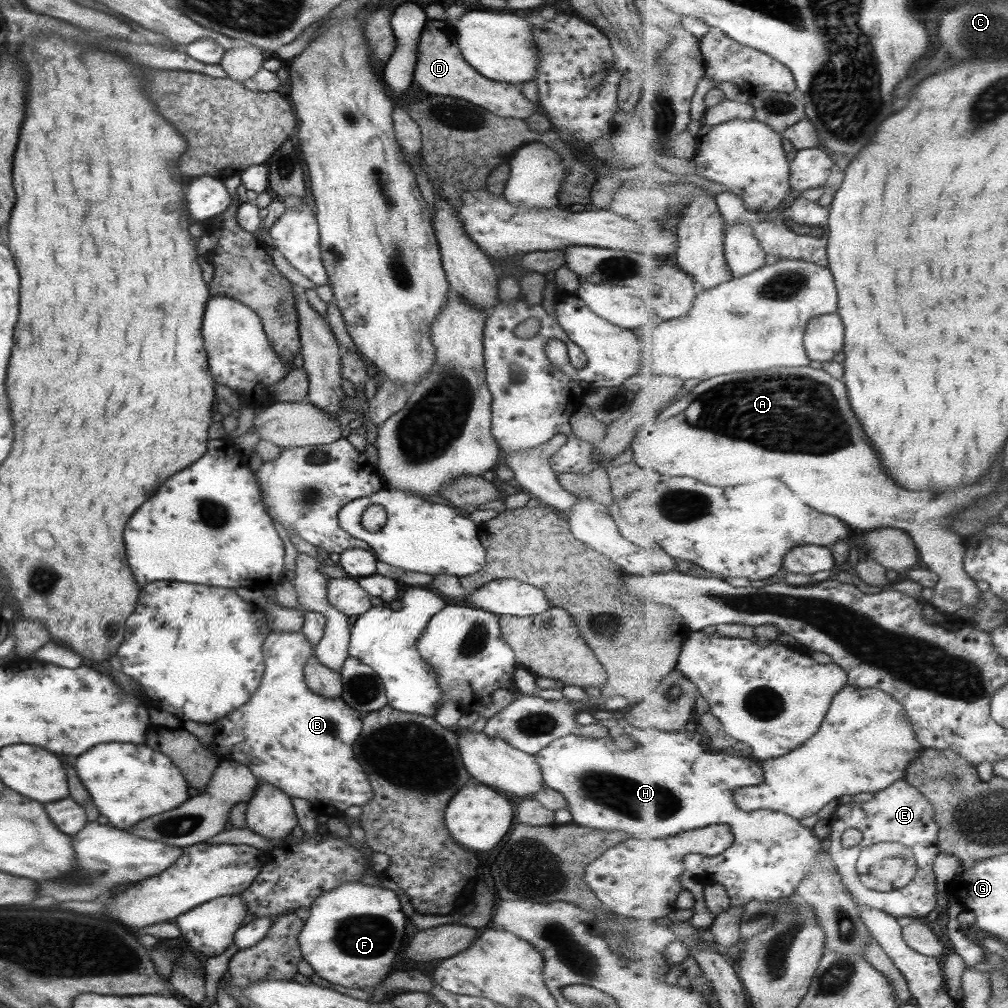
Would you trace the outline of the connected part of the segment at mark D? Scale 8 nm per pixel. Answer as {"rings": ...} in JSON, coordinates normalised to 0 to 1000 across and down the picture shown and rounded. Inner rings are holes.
{"rings":[[[425,19],[416,39],[413,64],[410,71],[412,83],[426,93],[462,99],[491,115],[520,119],[536,110],[534,103],[527,102],[519,96],[515,84],[485,80],[467,66],[456,53],[449,26],[442,21]]]}

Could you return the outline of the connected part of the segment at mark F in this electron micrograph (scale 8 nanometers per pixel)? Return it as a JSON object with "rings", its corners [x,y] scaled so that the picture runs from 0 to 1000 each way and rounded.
{"rings":[[[343,875],[314,889],[306,904],[307,909],[301,915],[299,926],[295,928],[296,938],[300,952],[313,962],[316,970],[336,978],[362,982],[364,979],[371,979],[390,963],[388,954],[403,936],[402,914],[405,912],[398,906],[396,893],[391,885],[372,881],[368,877]]]}

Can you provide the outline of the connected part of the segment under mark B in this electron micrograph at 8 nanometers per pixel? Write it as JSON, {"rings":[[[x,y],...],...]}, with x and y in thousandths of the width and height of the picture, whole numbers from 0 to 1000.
{"rings":[[[298,625],[267,628],[260,639],[262,666],[255,687],[243,696],[243,700],[211,716],[215,722],[211,735],[203,742],[217,755],[229,754],[245,760],[255,774],[266,776],[288,792],[305,794],[314,810],[332,811],[339,809],[346,800],[360,800],[366,796],[370,785],[358,759],[349,750],[349,740],[358,726],[357,708],[337,692],[320,692],[305,684],[301,662],[311,644]]]}

